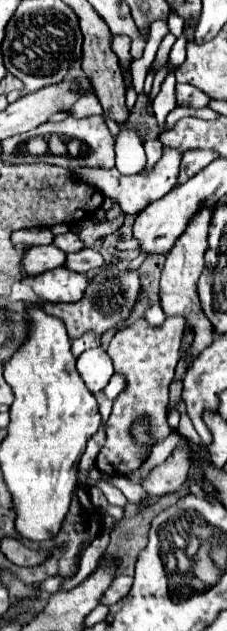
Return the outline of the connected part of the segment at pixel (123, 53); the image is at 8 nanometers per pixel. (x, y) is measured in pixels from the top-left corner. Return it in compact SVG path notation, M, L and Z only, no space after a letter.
M112 34L112 50L118 56L122 64L131 64L133 58L130 54L131 40L126 35Z

